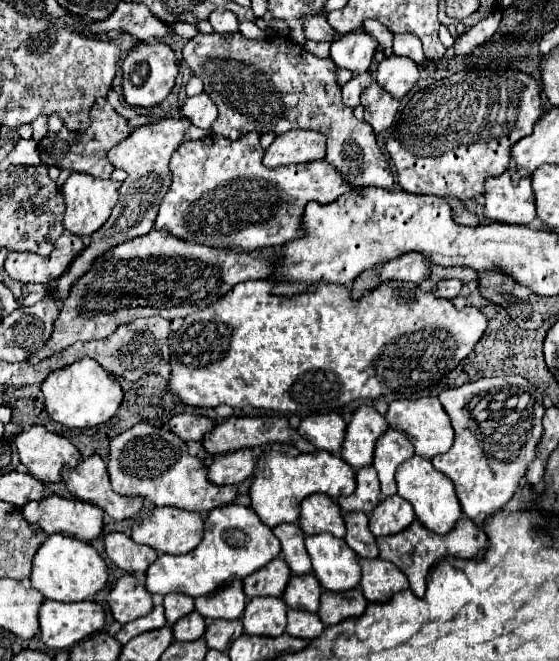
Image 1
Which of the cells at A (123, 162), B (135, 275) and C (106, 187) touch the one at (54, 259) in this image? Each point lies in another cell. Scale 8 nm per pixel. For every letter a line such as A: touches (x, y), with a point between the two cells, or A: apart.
A: touches (68, 266)
B: apart
C: touches (72, 233)

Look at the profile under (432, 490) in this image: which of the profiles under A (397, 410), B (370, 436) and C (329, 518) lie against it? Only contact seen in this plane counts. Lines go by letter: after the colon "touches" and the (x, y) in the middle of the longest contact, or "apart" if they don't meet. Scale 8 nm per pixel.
A: touches (422, 456)
B: apart
C: apart

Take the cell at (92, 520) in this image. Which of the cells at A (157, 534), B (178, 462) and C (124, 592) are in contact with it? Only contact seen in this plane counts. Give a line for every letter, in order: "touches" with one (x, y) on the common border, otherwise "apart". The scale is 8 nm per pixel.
A: apart
B: apart
C: apart

